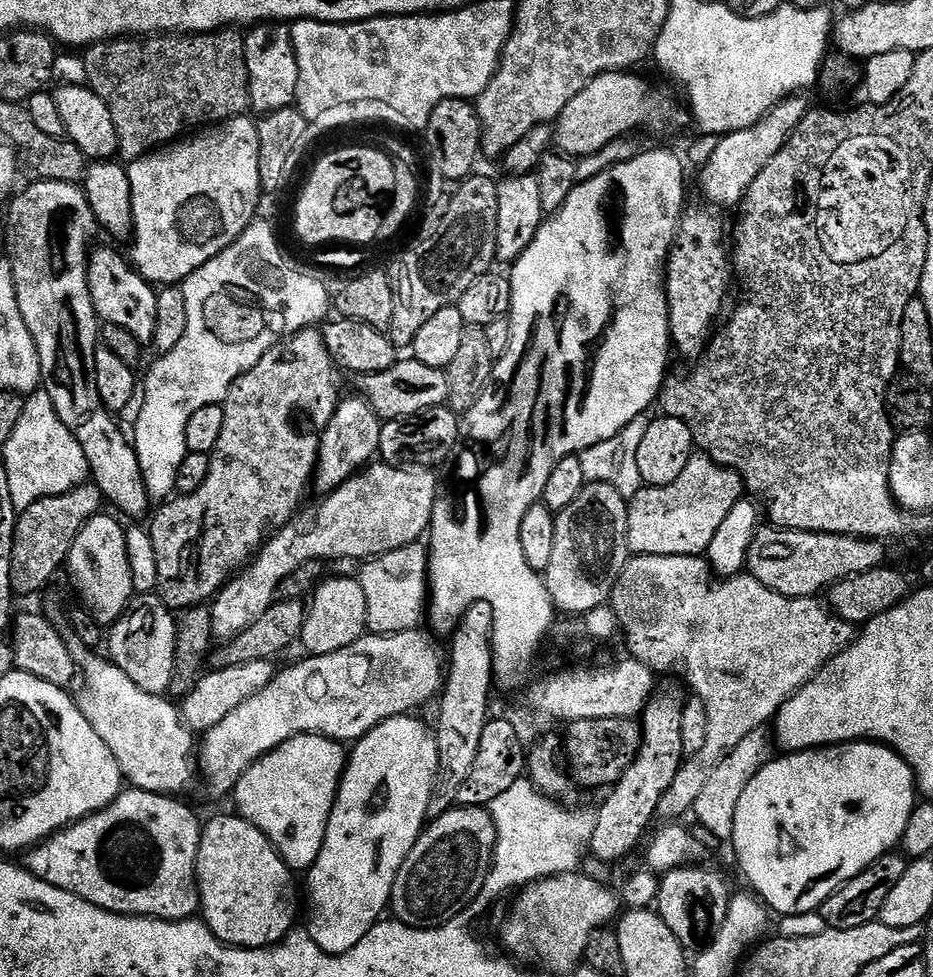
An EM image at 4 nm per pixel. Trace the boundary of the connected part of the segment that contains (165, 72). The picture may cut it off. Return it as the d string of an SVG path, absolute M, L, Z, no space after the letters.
M235 27L222 28L219 32L202 32L199 34L152 34L147 38L121 38L109 40L102 44L91 45L83 53L86 62L86 74L88 75L87 87L92 89L106 106L110 106L110 114L114 118L114 126L118 130L118 156L121 161L131 162L148 152L154 152L157 148L173 143L185 134L193 130L207 128L214 124L222 124L226 120L233 120L245 115L250 108L250 74L246 70L246 50L244 49L245 33Z

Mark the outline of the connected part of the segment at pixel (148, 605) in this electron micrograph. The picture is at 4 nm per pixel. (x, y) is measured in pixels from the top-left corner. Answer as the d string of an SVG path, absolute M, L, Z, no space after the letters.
M140 594L129 604L124 615L111 625L106 636L107 655L113 664L134 682L134 686L146 690L146 694L163 696L174 678L176 657L176 616L173 609L161 602L159 595Z

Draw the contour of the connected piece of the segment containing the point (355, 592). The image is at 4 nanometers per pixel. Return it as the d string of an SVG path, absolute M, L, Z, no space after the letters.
M336 576L325 579L316 587L310 597L304 618L302 645L304 652L321 656L330 654L334 650L342 650L350 646L362 635L368 627L366 618L366 594L362 590L359 579L348 576Z

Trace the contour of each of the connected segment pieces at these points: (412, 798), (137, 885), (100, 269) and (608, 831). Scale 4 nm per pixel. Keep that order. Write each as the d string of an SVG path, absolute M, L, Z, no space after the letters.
M409 714L398 716L394 720L387 720L374 730L367 732L361 740L355 741L353 748L356 749L351 749L348 764L344 768L344 777L340 779L340 788L336 791L336 800L332 804L332 813L326 826L326 838L322 842L322 850L318 854L314 866L306 873L306 879L308 879L308 924L306 924L306 931L314 938L314 942L318 942L321 950L329 952L331 956L341 956L354 950L354 946L358 946L358 942L362 942L362 938L366 938L366 934L370 934L372 927L380 923L382 917L389 911L394 882L398 878L398 870L402 870L402 862L406 862L410 850L414 850L421 832L426 827L426 821L429 819L430 794L434 790L436 767L438 766L438 742L435 731L429 725L427 728L422 721L415 720L416 718L415 715Z
M128 786L108 808L27 849L22 864L34 878L42 878L58 890L70 890L107 912L190 920L200 912L196 859L201 831L202 820L180 798Z
M93 247L88 258L88 285L94 310L105 325L130 330L141 345L153 343L158 322L157 289L133 268L131 259L125 253L123 256L112 248Z
M659 698L653 699L651 703L649 703L648 707L644 709L642 713L642 731L644 737L642 738L642 742L640 743L640 749L638 750L638 754L636 755L636 761L632 763L631 766L626 770L626 774L622 774L622 778L618 781L617 784L612 785L610 789L610 794L612 796L608 796L604 800L604 805L600 808L600 813L596 816L596 824L594 820L594 827L590 832L590 852L592 848L592 852L597 856L600 860L605 860L606 863L612 864L615 860L620 860L623 856L628 855L634 848L638 847L640 844L640 839L644 836L644 831L647 830L648 827L652 824L652 819L657 819L659 810L660 810L660 799L662 798L662 794L666 794L666 790L670 790L670 782L674 782L674 777L677 776L678 770L683 764L685 764L686 757L684 755L684 751L682 750L682 714L684 713L684 704L681 701L676 700L659 700Z

